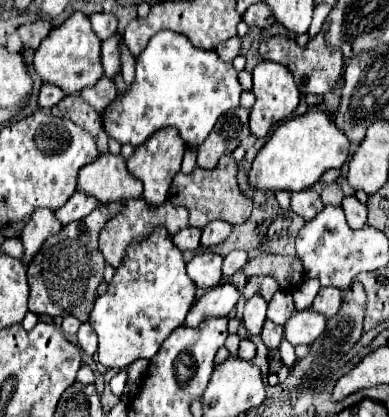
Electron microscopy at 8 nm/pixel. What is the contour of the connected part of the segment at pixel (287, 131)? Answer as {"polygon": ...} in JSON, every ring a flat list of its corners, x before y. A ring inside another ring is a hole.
{"polygon":[[312,110,282,122,254,158,250,182,262,190,304,190,320,180,326,170,342,168,348,158,348,138,324,110]]}

